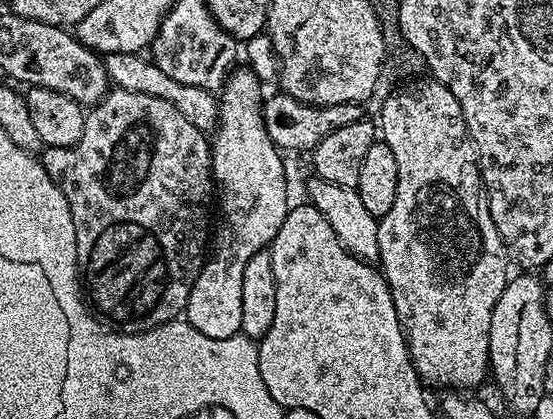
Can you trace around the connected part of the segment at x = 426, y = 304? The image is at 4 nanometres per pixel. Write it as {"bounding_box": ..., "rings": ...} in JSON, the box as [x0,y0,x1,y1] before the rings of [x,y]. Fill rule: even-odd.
{"bounding_box":[378,76,510,392],"rings":[[[421,76],[415,80],[403,83],[401,90],[396,90],[380,106],[380,118],[378,117],[378,130],[382,135],[382,141],[394,152],[394,160],[398,163],[398,192],[394,196],[394,204],[386,216],[378,219],[378,259],[379,269],[388,281],[390,296],[394,300],[394,308],[398,312],[400,326],[404,330],[404,336],[408,340],[408,350],[412,354],[414,368],[420,374],[421,382],[432,386],[448,386],[452,392],[468,392],[479,384],[483,378],[490,374],[488,364],[488,345],[490,344],[490,316],[494,312],[494,304],[498,304],[498,296],[506,288],[510,277],[510,255],[504,246],[502,236],[498,236],[498,228],[494,228],[494,220],[490,216],[488,200],[484,193],[484,183],[480,176],[480,163],[476,153],[476,146],[472,137],[468,134],[466,120],[462,116],[462,108],[458,100],[454,100],[454,92],[437,82],[431,76]]]}

